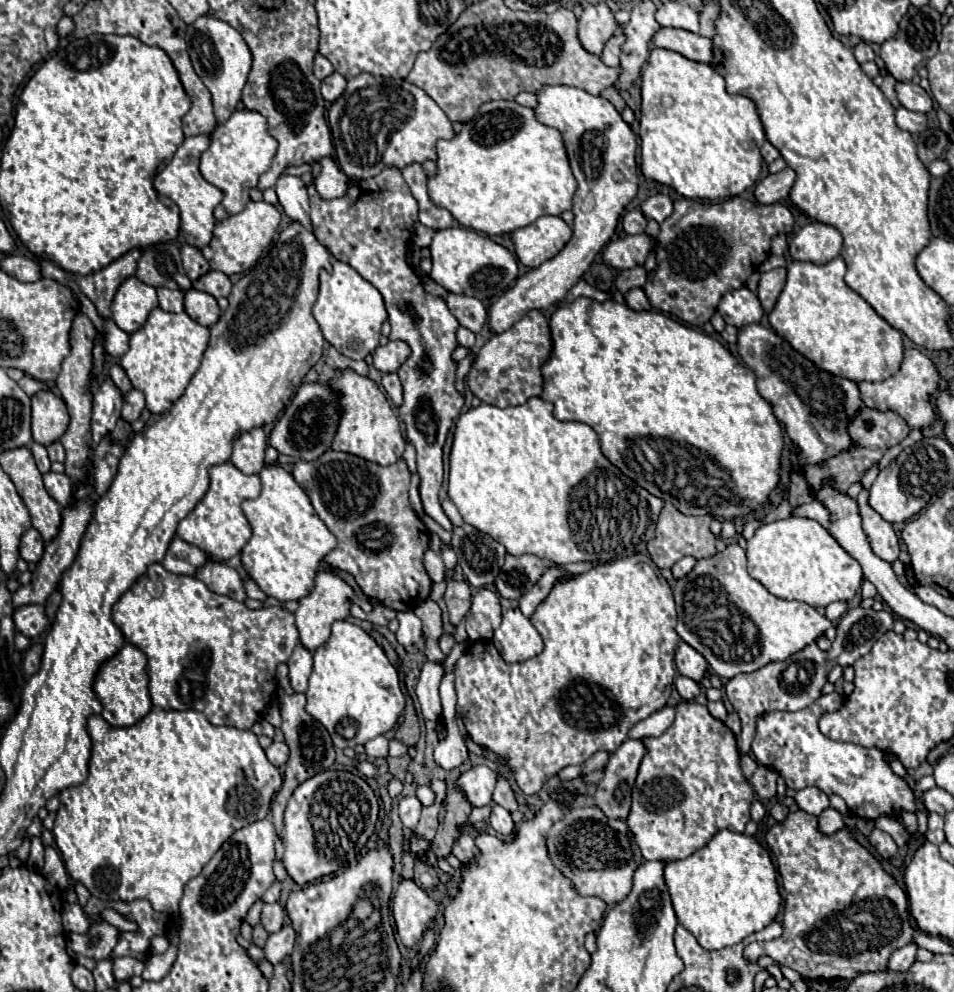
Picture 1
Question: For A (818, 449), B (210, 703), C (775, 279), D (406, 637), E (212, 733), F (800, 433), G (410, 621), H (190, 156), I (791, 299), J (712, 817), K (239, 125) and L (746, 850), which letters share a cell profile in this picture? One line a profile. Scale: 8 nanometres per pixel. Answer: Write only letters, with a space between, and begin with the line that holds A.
A F
B
C
D G
E
H
I
J
K
L

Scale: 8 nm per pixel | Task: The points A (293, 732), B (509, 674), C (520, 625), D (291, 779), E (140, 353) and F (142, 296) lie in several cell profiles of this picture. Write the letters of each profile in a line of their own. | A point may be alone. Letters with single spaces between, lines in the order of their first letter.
A D
B
C
E
F

